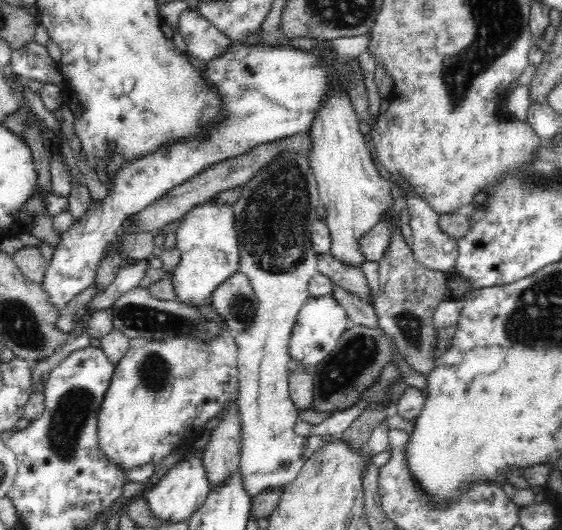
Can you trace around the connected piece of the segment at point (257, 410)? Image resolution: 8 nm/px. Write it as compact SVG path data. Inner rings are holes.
M283 152L266 168L263 168L243 188L239 201L232 207L236 221L236 232L240 241L240 271L251 282L258 299L258 311L253 325L244 332L231 332L238 346L238 370L240 392L237 408L241 416L241 447L238 467L243 489L251 497L267 490L276 490L289 485L301 471L304 461L301 454L306 448L307 439L293 430L298 420L297 410L289 398L287 363L291 329L295 325L301 306L309 299L309 280L318 273L318 263L311 246L310 227L317 220L316 209L320 205L317 182L310 161L301 154Z

